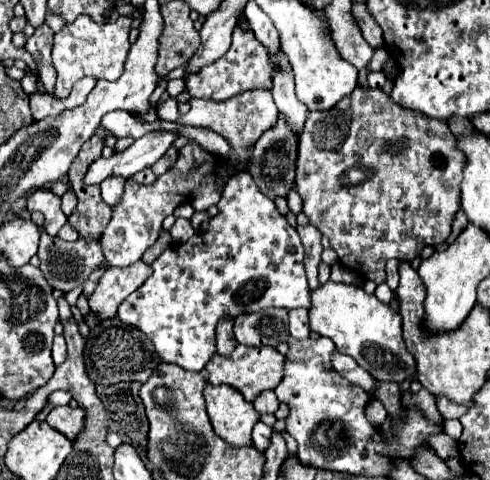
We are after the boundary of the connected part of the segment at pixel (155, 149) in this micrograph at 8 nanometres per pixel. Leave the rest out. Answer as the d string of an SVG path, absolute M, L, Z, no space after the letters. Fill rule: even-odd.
M157 130L157 132L149 132L143 138L135 140L135 144L131 144L125 152L117 152L113 154L109 160L107 158L99 158L95 160L87 174L85 174L85 184L101 184L105 178L109 176L133 176L135 172L153 166L171 146L171 142L175 140L175 134L165 132L165 130Z

